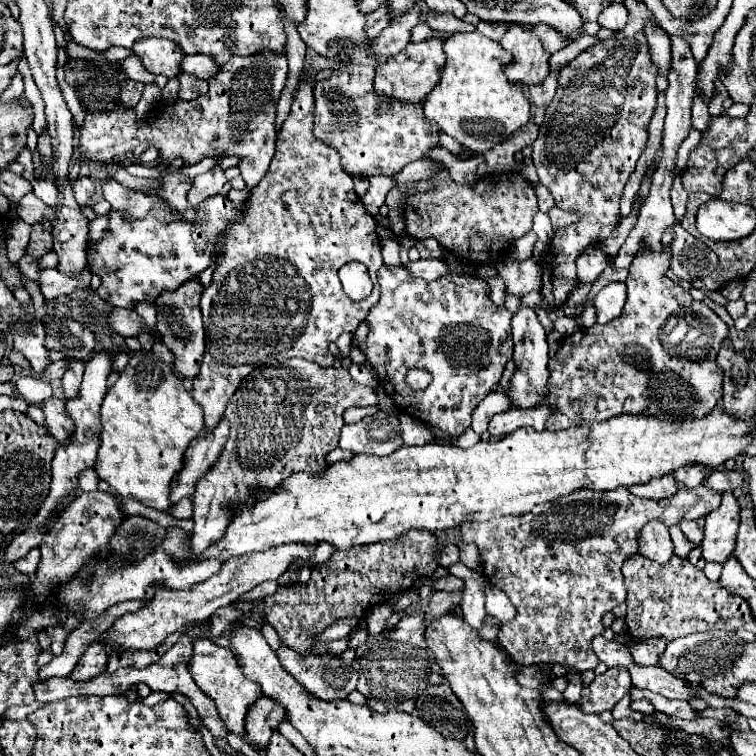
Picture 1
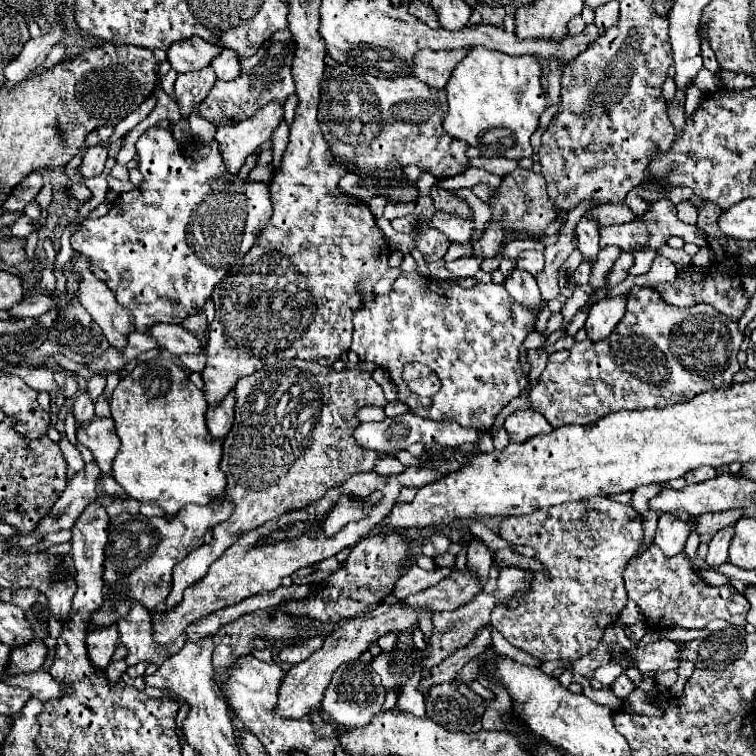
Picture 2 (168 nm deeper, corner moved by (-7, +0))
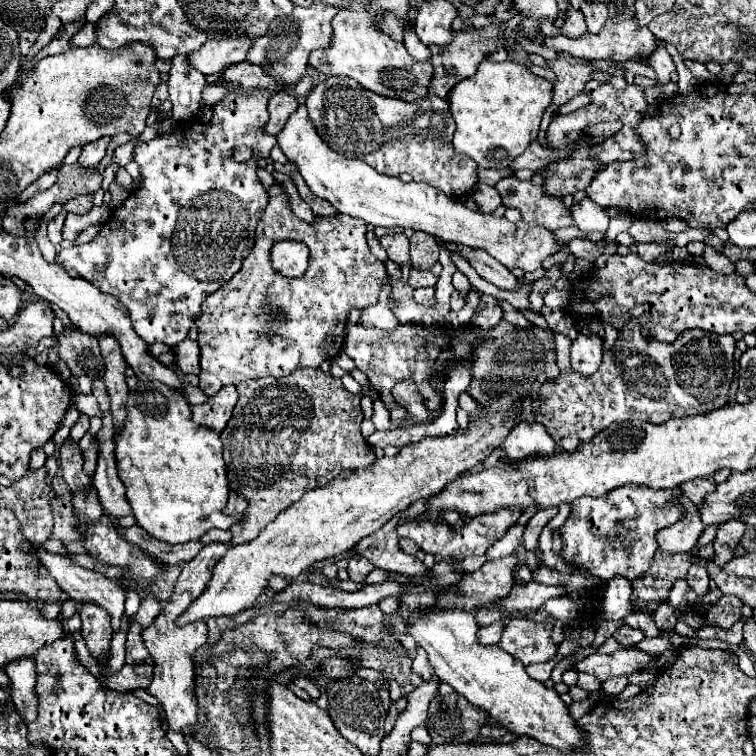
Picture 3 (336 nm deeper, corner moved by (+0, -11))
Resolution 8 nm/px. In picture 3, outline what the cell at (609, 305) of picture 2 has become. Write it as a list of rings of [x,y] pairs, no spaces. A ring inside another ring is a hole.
[[[579,334],[571,346],[571,368],[581,376],[597,372],[603,356],[603,340],[595,334]]]

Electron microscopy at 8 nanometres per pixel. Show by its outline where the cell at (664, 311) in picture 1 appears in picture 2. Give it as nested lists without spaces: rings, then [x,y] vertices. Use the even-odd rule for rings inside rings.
[[[634,285],[630,291],[628,291],[628,307],[626,307],[626,315],[624,319],[616,325],[614,333],[610,333],[610,337],[606,341],[590,341],[590,339],[584,339],[584,341],[578,341],[574,343],[574,347],[570,349],[570,357],[564,361],[564,363],[552,363],[548,361],[546,369],[542,371],[538,383],[528,391],[528,399],[532,403],[532,409],[536,409],[538,413],[542,413],[548,423],[556,429],[556,427],[562,427],[562,425],[568,425],[568,423],[578,423],[578,425],[592,425],[596,419],[608,415],[608,413],[614,413],[614,411],[622,411],[622,409],[652,409],[652,407],[668,407],[668,405],[674,405],[674,403],[680,403],[680,401],[688,401],[704,391],[710,391],[710,389],[720,389],[720,387],[730,387],[732,385],[732,375],[736,371],[740,371],[740,365],[738,365],[738,351],[740,351],[740,343],[742,343],[744,335],[742,331],[738,329],[738,323],[736,321],[730,321],[726,315],[718,313],[714,307],[706,305],[706,303],[700,303],[700,305],[694,305],[690,309],[680,309],[680,307],[670,307],[670,303],[662,301],[662,295],[658,293],[658,289],[654,287],[640,287],[640,285]]]

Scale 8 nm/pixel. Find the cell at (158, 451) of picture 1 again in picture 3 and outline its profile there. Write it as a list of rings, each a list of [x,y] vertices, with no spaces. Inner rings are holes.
[[[137,382],[137,386],[129,392],[127,420],[115,440],[115,458],[117,472],[127,488],[127,500],[133,508],[137,524],[157,540],[163,540],[167,544],[185,544],[191,540],[199,540],[211,528],[231,530],[231,526],[243,520],[241,514],[223,514],[229,494],[229,480],[219,434],[211,428],[197,426],[191,420],[191,408],[185,396],[167,388],[161,382]]]

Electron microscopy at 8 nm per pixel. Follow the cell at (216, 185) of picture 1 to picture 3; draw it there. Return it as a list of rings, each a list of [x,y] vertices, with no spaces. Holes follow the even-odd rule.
[[[275,92],[269,100],[271,120],[265,126],[267,134],[277,136],[285,124],[285,120],[299,108],[299,100],[291,92]]]

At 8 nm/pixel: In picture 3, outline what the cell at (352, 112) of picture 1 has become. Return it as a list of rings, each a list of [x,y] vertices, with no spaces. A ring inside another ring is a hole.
[[[331,76],[319,82],[307,96],[305,106],[309,110],[309,118],[313,120],[319,136],[339,154],[347,158],[359,158],[367,162],[371,168],[379,170],[379,174],[385,176],[399,176],[403,172],[413,174],[415,182],[425,182],[429,186],[435,186],[447,196],[463,198],[467,196],[473,186],[477,184],[477,164],[463,154],[455,154],[451,148],[453,132],[455,132],[455,120],[451,120],[449,104],[447,100],[429,94],[423,100],[417,102],[403,102],[403,100],[393,100],[379,96],[375,92],[365,90],[363,86],[355,84],[351,78],[343,76]]]

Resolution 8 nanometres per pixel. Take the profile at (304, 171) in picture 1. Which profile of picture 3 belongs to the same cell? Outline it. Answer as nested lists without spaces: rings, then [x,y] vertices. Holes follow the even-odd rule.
[[[275,184],[269,188],[269,204],[257,224],[255,246],[251,254],[243,260],[243,268],[217,292],[207,296],[201,304],[201,314],[195,318],[199,330],[201,346],[201,390],[211,398],[227,384],[239,384],[247,378],[273,376],[281,378],[291,374],[297,366],[319,368],[321,362],[335,358],[343,350],[343,336],[347,326],[347,316],[353,308],[373,306],[379,300],[387,272],[385,264],[379,262],[365,240],[363,220],[337,214],[333,218],[315,218],[315,224],[299,220],[289,206],[289,196],[283,186]],[[279,240],[297,240],[309,246],[311,258],[305,276],[289,280],[271,268],[269,250]]]

